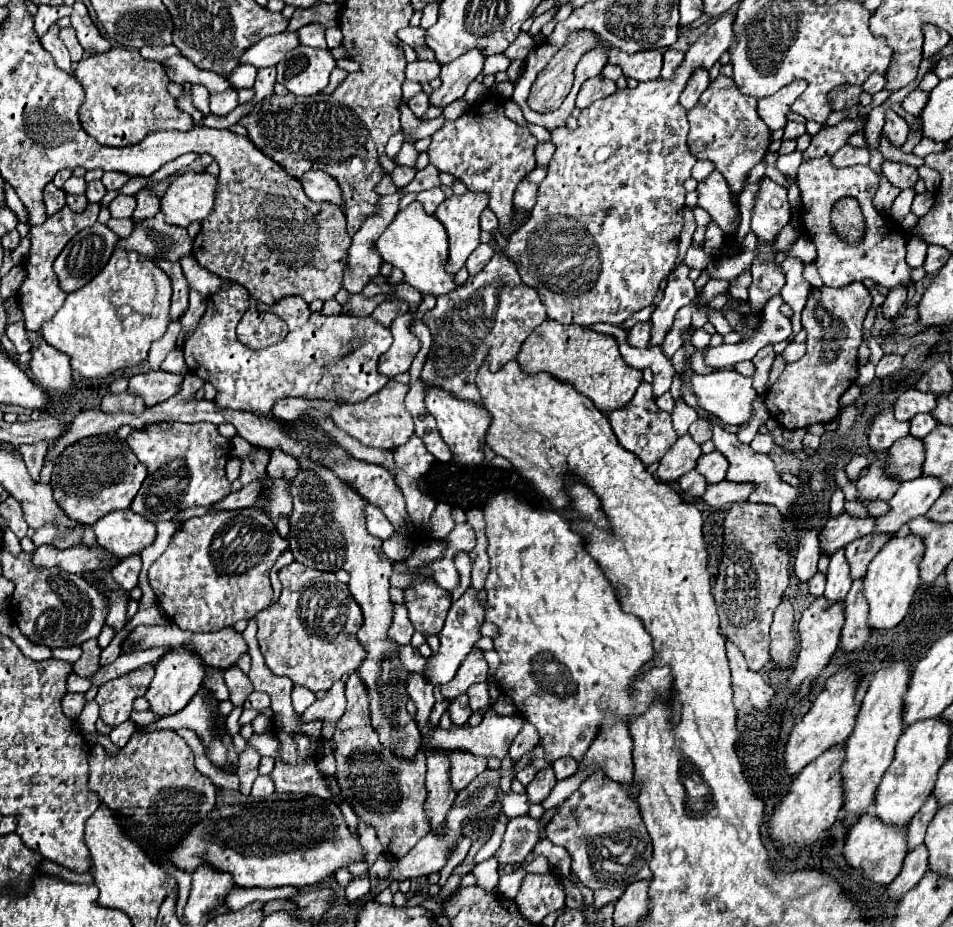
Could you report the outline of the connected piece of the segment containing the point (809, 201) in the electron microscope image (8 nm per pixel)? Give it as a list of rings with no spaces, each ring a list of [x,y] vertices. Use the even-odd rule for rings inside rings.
[[[821,156],[815,160],[805,160],[799,166],[797,184],[801,190],[801,228],[807,234],[807,238],[817,246],[815,264],[819,268],[819,274],[825,286],[839,288],[865,278],[885,286],[887,290],[911,284],[913,268],[905,260],[907,234],[893,218],[879,214],[879,210],[873,206],[873,196],[879,186],[879,176],[869,166],[837,168],[831,164],[831,156]],[[841,196],[857,198],[867,222],[867,238],[863,238],[863,242],[857,246],[843,244],[843,240],[835,236],[829,224],[831,206]]]

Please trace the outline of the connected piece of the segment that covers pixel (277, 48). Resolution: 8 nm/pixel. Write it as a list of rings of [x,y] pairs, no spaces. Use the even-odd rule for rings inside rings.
[[[281,32],[275,36],[267,36],[263,40],[259,40],[257,44],[253,44],[251,48],[247,48],[241,54],[241,64],[253,64],[257,68],[265,68],[265,66],[275,66],[279,60],[283,60],[283,56],[295,48],[299,44],[297,34],[295,32]]]

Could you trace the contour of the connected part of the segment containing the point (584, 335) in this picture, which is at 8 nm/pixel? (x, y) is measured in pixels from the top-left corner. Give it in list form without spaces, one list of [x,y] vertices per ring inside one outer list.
[[[549,318],[523,342],[517,362],[527,374],[547,372],[559,380],[571,382],[577,392],[593,400],[605,414],[625,406],[641,382],[641,370],[635,370],[623,360],[617,338],[583,326],[565,326]]]

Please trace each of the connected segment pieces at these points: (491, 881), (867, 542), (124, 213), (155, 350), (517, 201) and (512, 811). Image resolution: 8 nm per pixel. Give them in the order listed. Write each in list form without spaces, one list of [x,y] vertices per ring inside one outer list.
[[[491,856],[489,860],[485,860],[485,862],[481,862],[481,864],[477,864],[475,868],[473,868],[473,874],[475,874],[475,878],[477,878],[477,884],[475,886],[479,886],[479,888],[483,888],[487,894],[491,894],[491,896],[495,896],[495,894],[499,894],[497,892],[497,884],[499,884],[499,874],[497,874],[497,858],[495,856]]]
[[[871,532],[859,540],[853,540],[851,544],[845,546],[845,556],[849,560],[851,566],[851,578],[861,578],[867,572],[869,562],[873,560],[873,556],[891,540],[889,534],[877,534]]]
[[[117,196],[111,204],[109,204],[109,210],[111,210],[111,216],[113,218],[131,218],[133,212],[135,212],[135,206],[137,206],[137,200],[135,196]]]
[[[171,322],[165,336],[161,340],[157,340],[151,350],[149,350],[149,358],[147,358],[147,366],[151,370],[159,370],[161,368],[161,362],[167,358],[167,354],[175,348],[175,342],[177,342],[177,334],[179,334],[181,326],[179,322]]]
[[[519,182],[517,190],[515,190],[515,198],[513,198],[513,204],[515,204],[517,208],[523,208],[523,210],[531,212],[531,208],[535,206],[535,198],[537,198],[537,184]]]
[[[499,792],[497,798],[501,798],[501,802],[503,802],[503,812],[505,812],[509,818],[513,818],[513,816],[523,816],[523,814],[529,812],[531,802],[529,802],[529,798],[527,798],[525,792],[523,792],[523,794],[515,794],[515,792],[503,794],[503,792]]]

